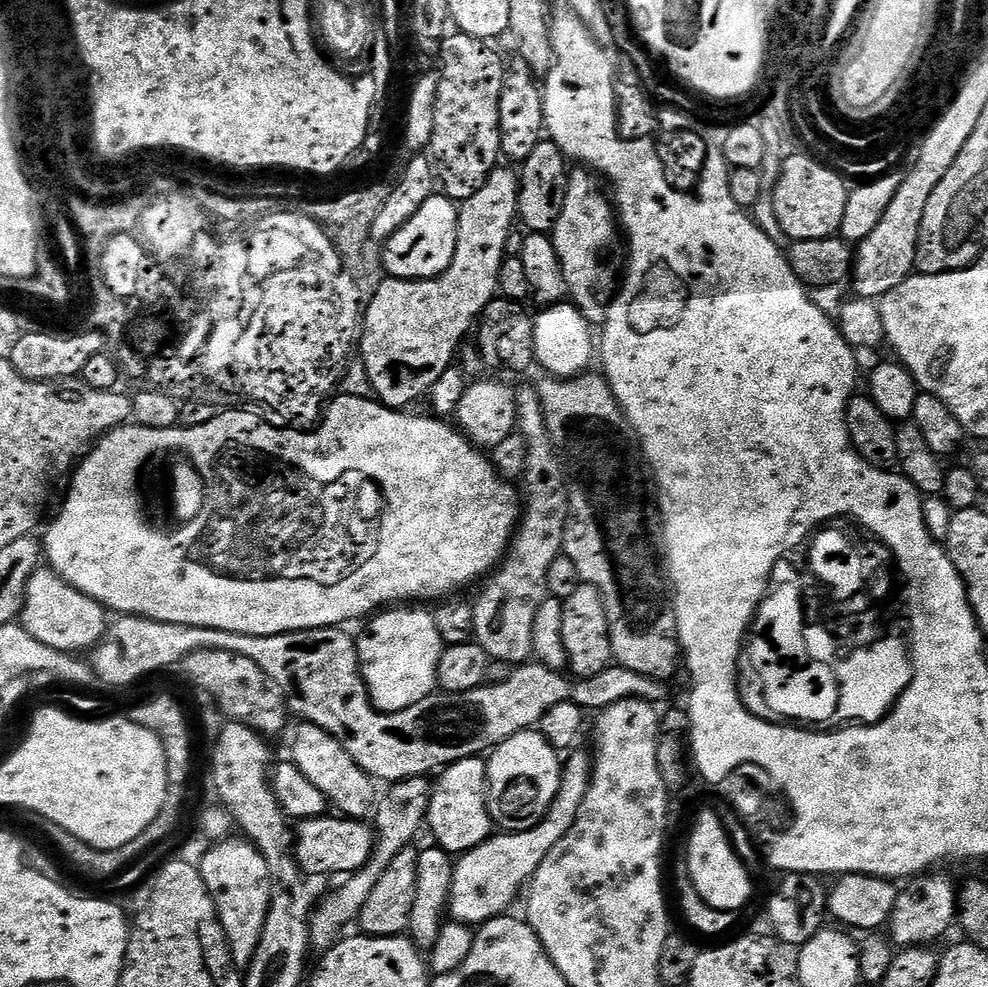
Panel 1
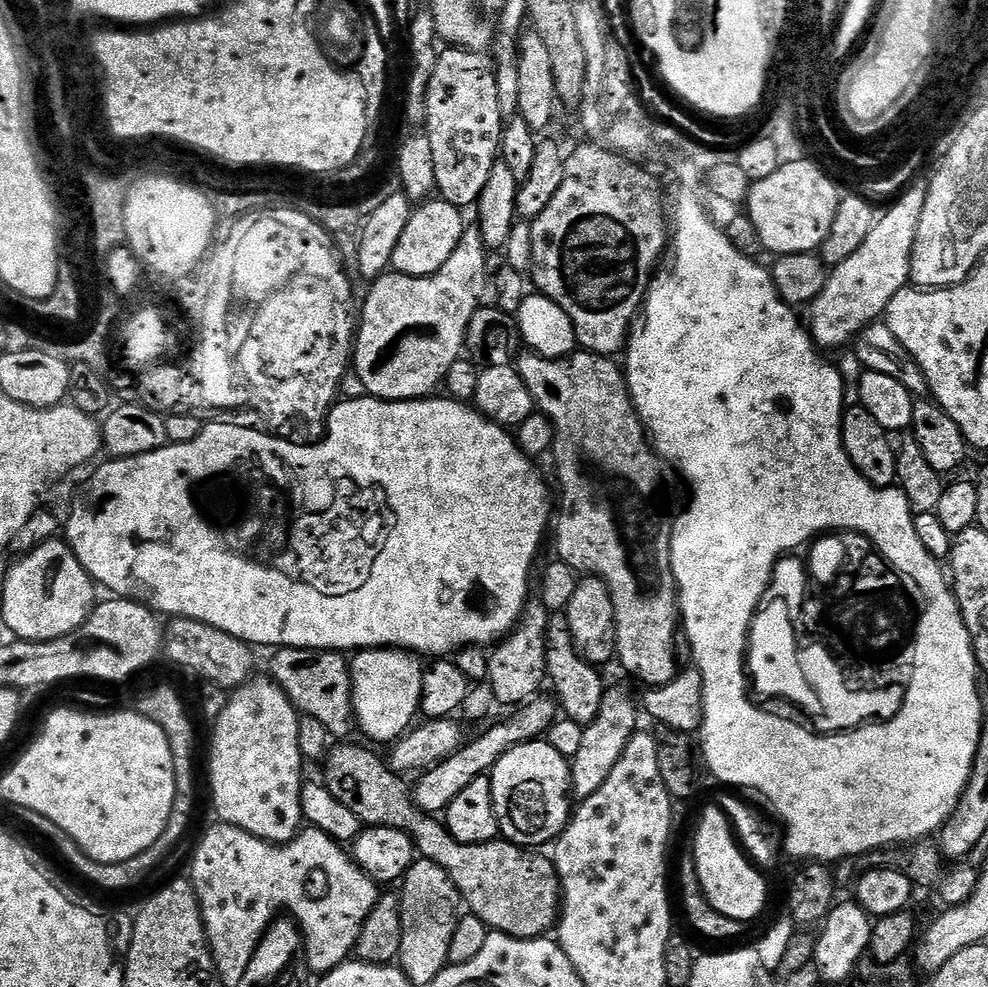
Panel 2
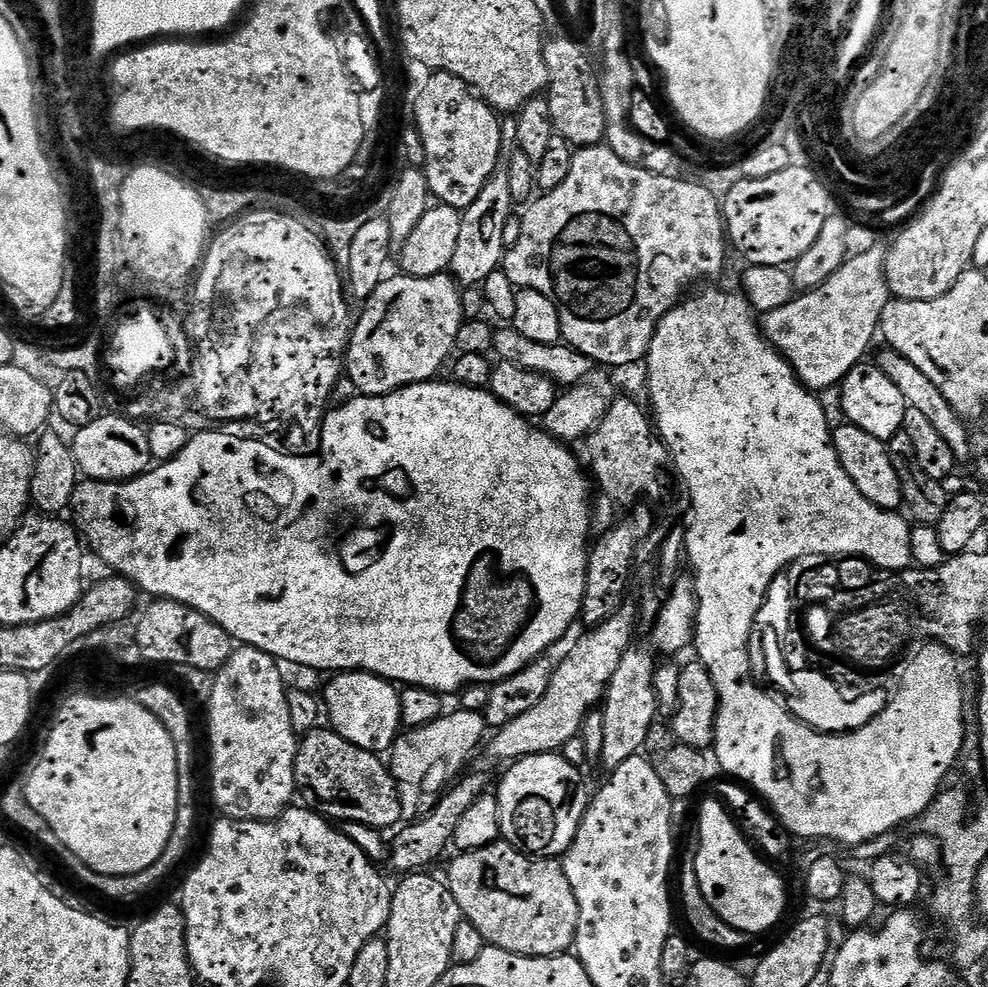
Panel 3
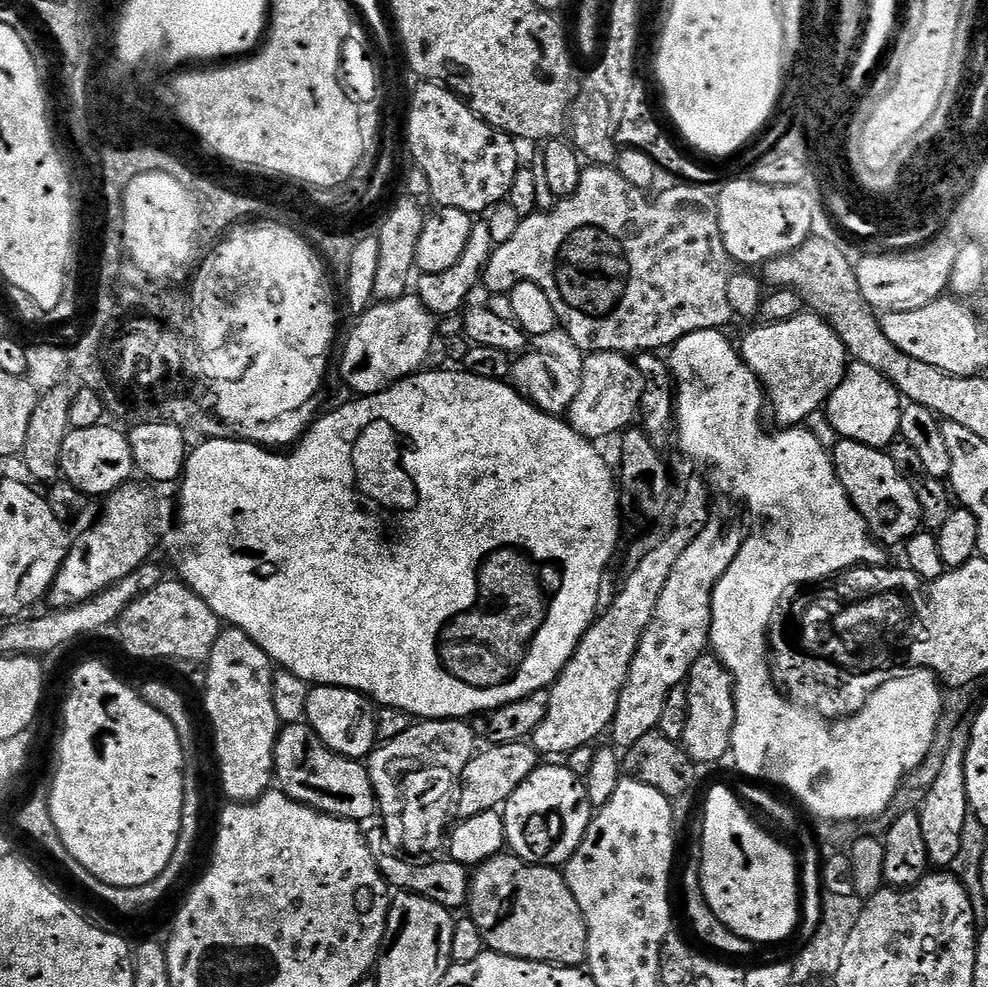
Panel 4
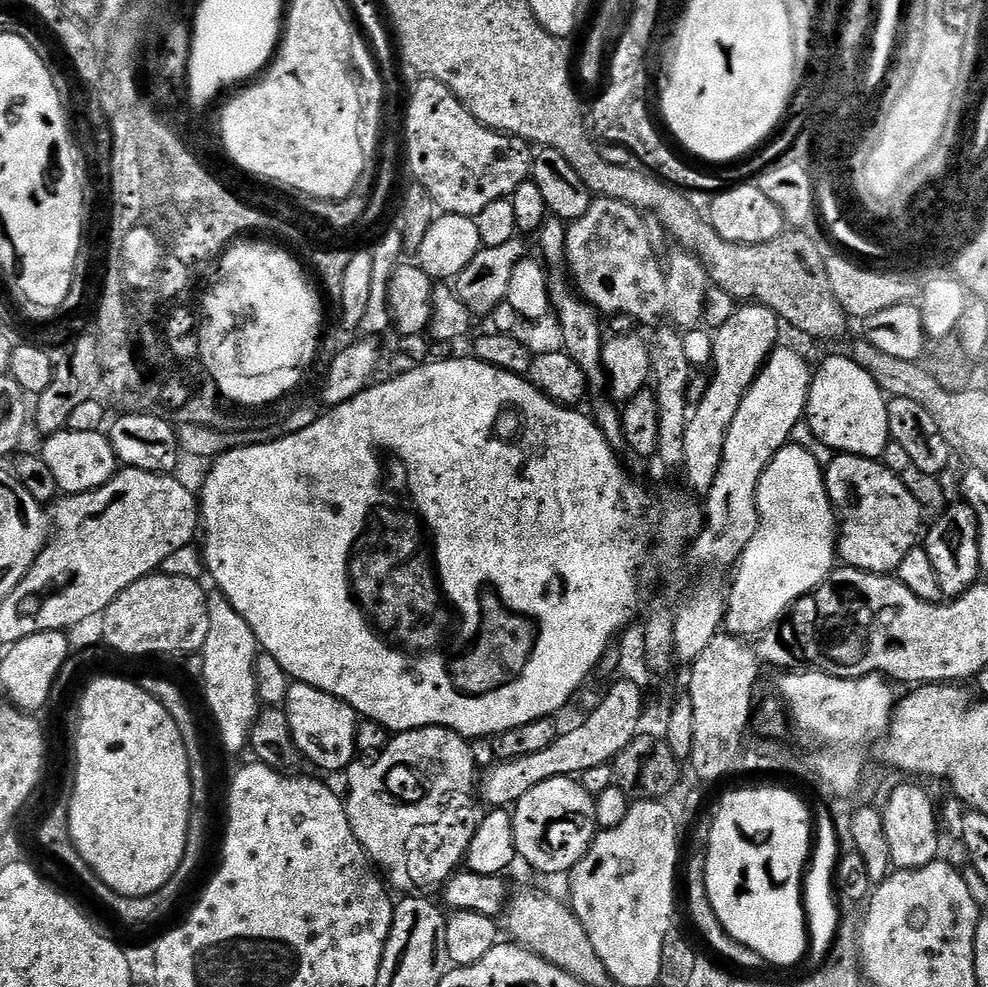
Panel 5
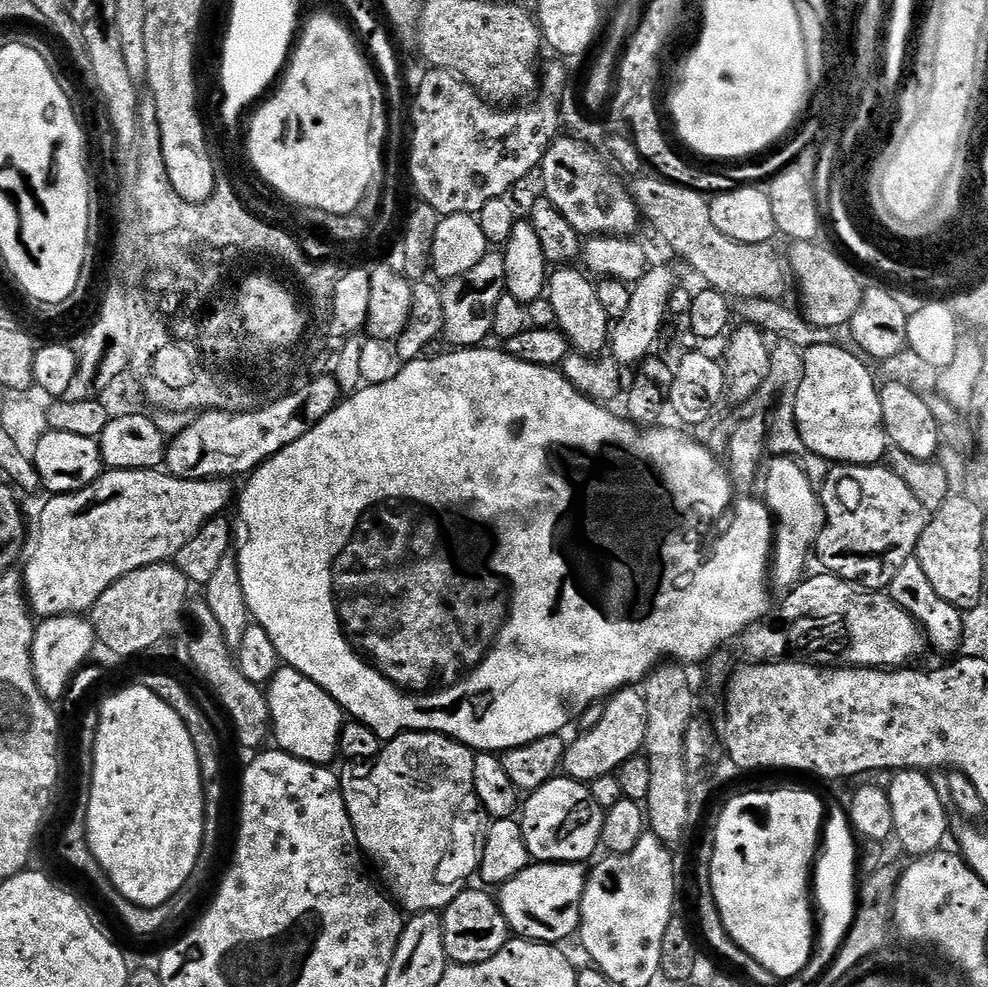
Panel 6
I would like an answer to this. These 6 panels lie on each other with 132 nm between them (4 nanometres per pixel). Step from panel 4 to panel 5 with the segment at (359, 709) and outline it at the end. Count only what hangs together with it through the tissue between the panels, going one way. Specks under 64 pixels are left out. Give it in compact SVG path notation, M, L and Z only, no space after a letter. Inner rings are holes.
M289 683L288 696L282 710L288 716L290 734L294 738L301 757L324 772L343 773L357 759L356 711L346 702L334 698L309 684Z

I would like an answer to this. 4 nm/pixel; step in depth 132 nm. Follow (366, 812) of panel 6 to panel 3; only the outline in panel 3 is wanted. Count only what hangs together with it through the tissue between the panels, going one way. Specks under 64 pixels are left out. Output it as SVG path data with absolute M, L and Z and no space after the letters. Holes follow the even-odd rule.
M464 708L456 712L445 711L437 720L421 728L401 731L390 749L390 771L400 790L401 805L435 804L445 789L465 771L464 763L479 746L484 732L486 725L483 715Z

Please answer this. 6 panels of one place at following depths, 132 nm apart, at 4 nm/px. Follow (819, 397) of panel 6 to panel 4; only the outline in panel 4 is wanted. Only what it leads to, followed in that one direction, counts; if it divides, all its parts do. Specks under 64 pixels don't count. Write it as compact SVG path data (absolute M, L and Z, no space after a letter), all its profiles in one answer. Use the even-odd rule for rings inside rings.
M853 363L845 371L843 382L828 397L826 411L837 437L884 450L897 439L901 407L901 394L889 380L870 366Z

